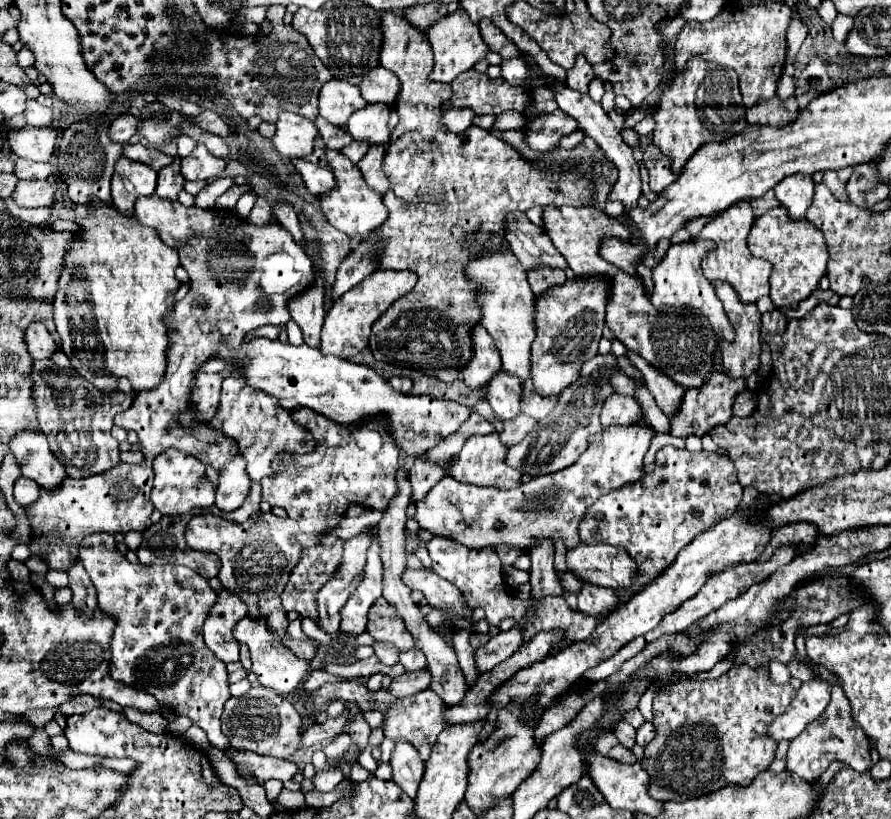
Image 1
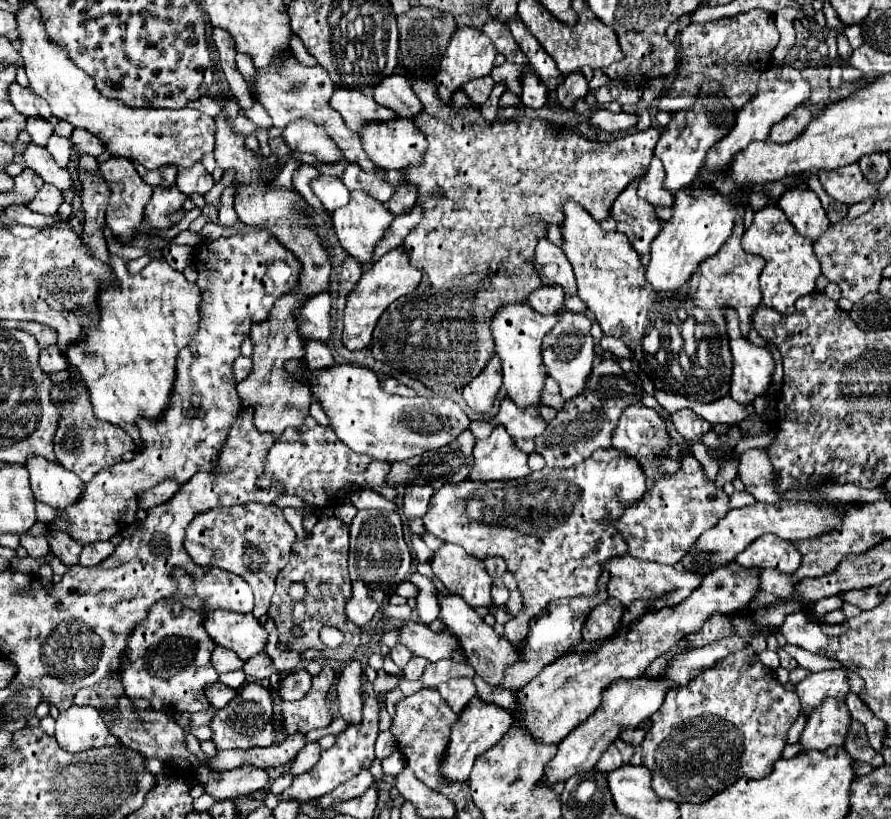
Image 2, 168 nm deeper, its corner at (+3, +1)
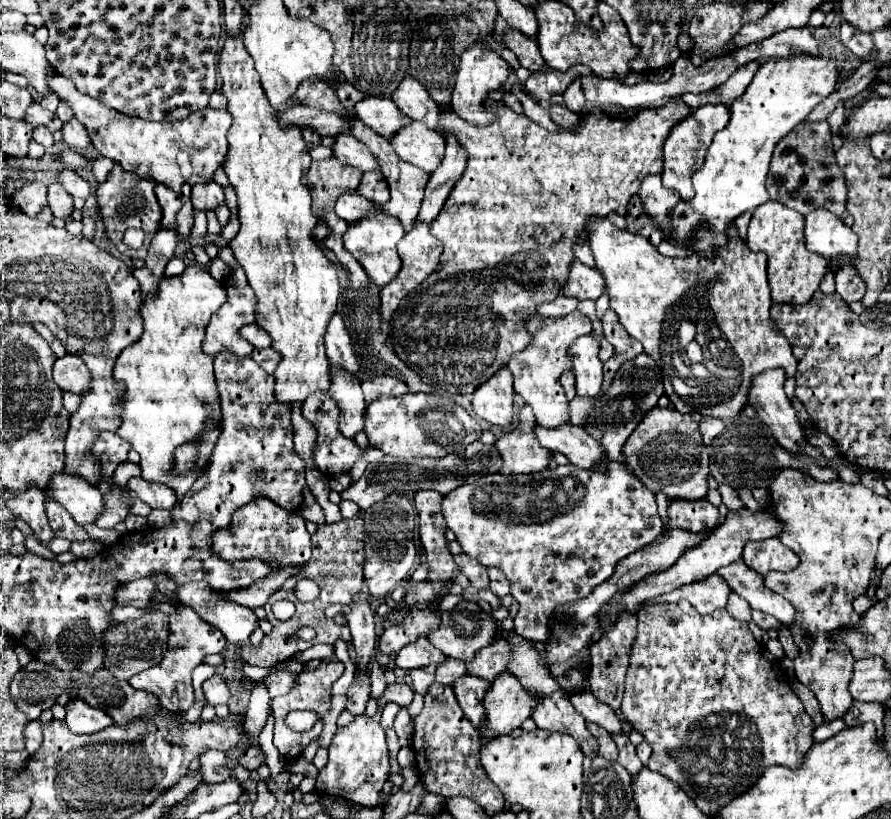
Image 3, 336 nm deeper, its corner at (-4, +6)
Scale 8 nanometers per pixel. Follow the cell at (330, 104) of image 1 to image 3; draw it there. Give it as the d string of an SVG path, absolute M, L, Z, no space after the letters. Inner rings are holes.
M367 96L365 100L357 102L353 112L369 126L375 130L379 136L391 140L395 132L411 124L413 120L409 116L403 116L399 108L395 108L395 102L389 98L377 98L377 96Z

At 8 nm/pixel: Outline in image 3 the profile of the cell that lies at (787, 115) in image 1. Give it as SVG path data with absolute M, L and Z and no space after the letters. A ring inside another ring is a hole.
M803 122L793 128L775 148L771 158L771 168L767 176L767 192L771 200L785 204L801 214L811 212L811 208L827 208L839 216L839 196L845 204L845 180L843 172L835 160L835 142L829 124L823 122Z

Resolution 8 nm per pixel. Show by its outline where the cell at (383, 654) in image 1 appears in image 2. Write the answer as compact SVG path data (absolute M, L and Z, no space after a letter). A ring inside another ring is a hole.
M396 645L394 649L390 649L390 659L392 659L400 669L404 669L404 665L412 659L412 653L410 653L404 645Z

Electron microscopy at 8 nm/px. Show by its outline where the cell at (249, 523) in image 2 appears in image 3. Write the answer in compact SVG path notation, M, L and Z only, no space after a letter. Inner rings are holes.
M257 498L233 514L233 522L229 528L215 532L213 552L231 562L239 558L263 556L267 564L275 564L275 568L305 564L311 558L311 534L307 532L301 514L287 512L267 498Z

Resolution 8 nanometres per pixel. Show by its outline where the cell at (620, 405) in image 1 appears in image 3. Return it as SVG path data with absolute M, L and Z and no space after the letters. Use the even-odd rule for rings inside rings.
M671 406L657 408L657 420L653 424L639 422L623 446L623 456L627 468L631 468L653 494L665 492L669 500L703 500L709 494L709 454L701 440L699 424L689 414L681 414Z

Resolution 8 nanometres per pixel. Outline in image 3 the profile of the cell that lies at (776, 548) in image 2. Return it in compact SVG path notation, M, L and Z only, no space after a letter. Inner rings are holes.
M767 538L759 542L747 542L743 548L743 562L759 574L767 574L773 570L789 572L799 564L795 552L789 552L777 538Z

